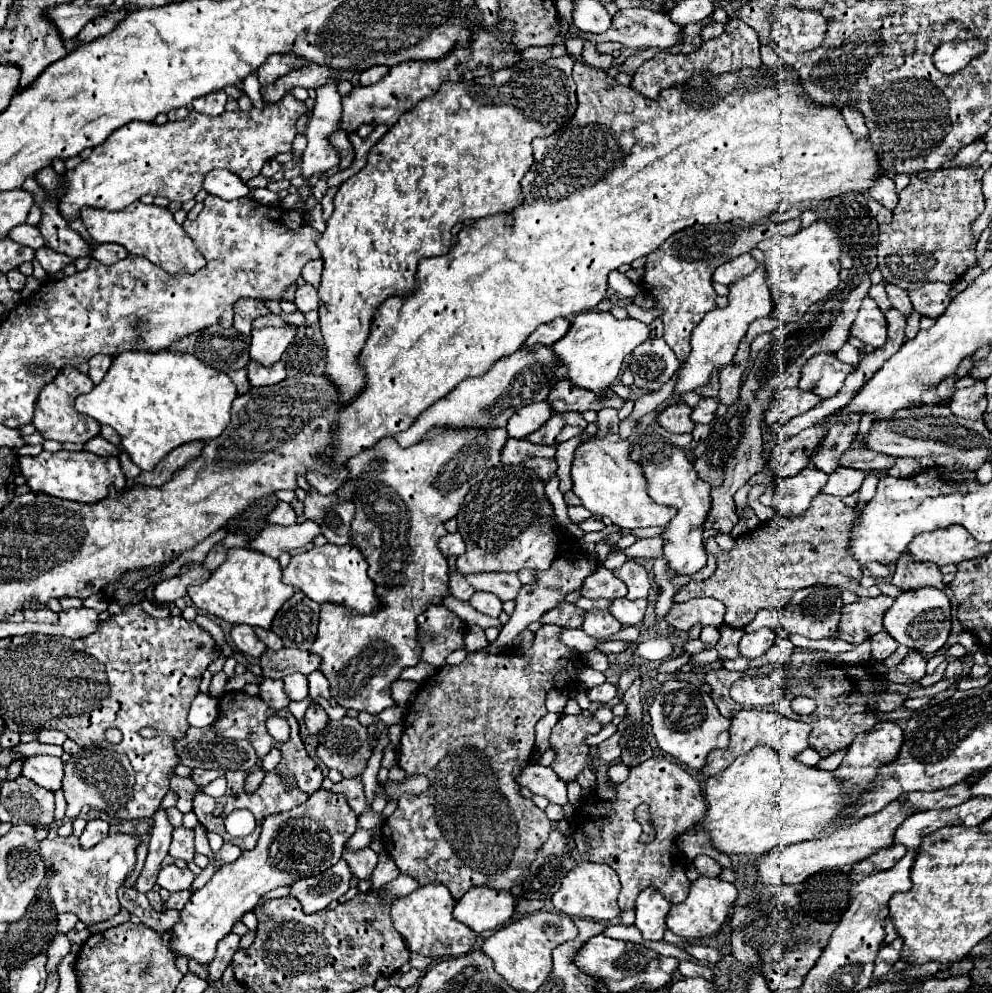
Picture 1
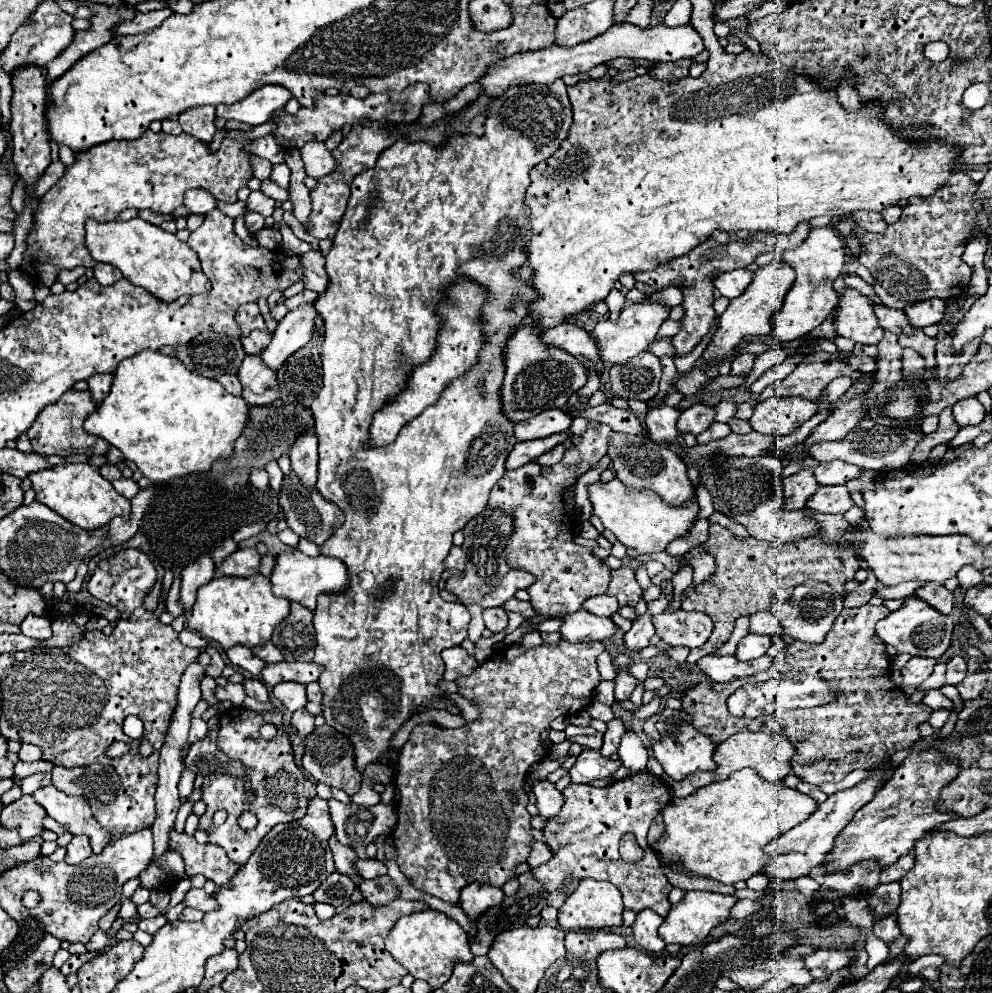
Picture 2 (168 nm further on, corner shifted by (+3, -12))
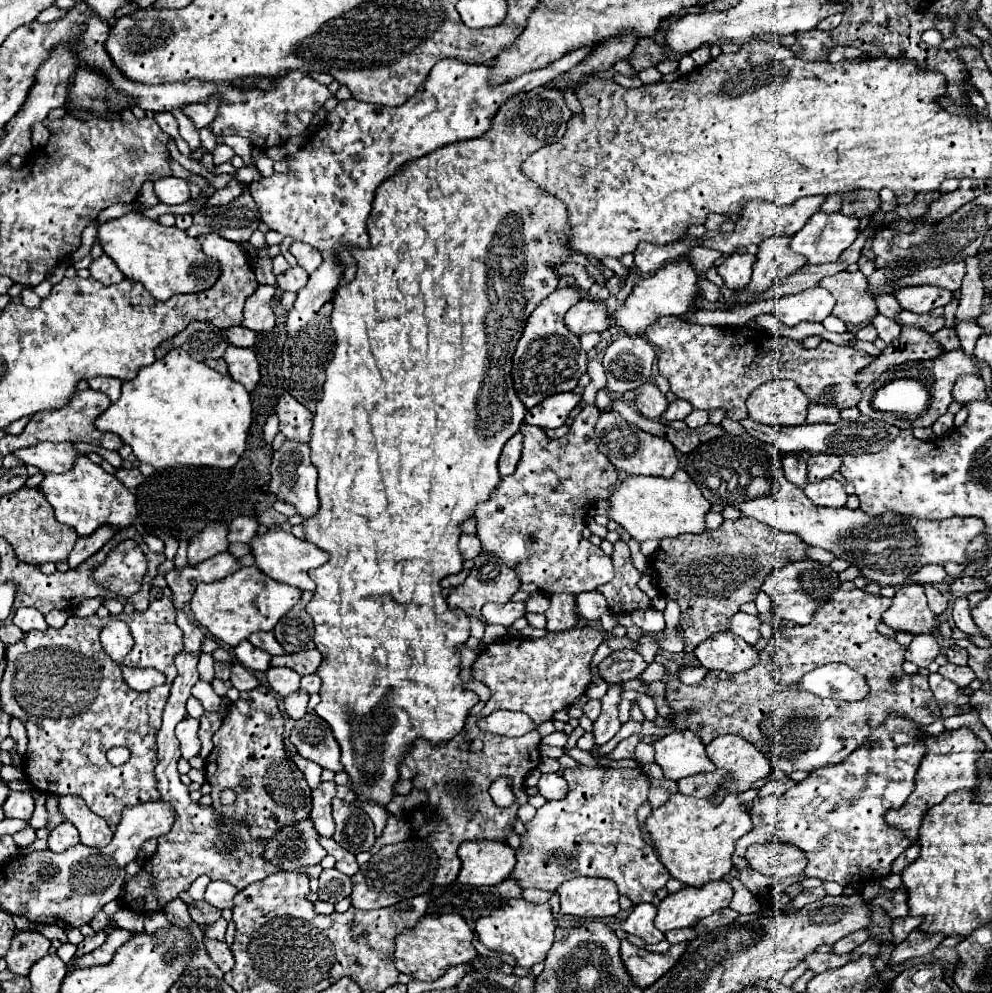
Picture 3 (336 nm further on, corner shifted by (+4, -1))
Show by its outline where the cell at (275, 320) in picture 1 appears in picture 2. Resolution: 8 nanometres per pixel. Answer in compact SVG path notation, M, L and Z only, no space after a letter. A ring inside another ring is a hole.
M254 330L252 334L240 338L242 342L242 348L246 354L262 354L262 350L266 348L266 344L270 344L270 334L268 332L260 332L260 330Z

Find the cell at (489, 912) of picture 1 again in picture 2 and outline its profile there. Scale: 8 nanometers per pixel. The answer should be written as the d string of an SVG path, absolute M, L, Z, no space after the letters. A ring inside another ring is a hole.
M472 882L460 892L460 908L476 922L476 916L480 916L484 910L500 904L504 898L502 888L484 884L484 882Z

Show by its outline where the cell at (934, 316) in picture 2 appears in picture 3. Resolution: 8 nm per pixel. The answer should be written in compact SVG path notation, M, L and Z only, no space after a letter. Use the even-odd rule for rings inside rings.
M921 285L903 287L899 293L895 293L895 297L903 309L923 315L923 313L929 313L937 307L947 305L951 301L953 293L941 287Z

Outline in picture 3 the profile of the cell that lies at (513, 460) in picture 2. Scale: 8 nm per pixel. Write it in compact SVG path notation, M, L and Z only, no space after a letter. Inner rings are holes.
M515 433L503 447L503 453L499 457L499 473L501 475L511 475L517 461L519 461L519 455L521 455L521 449L523 449L523 437L521 433Z

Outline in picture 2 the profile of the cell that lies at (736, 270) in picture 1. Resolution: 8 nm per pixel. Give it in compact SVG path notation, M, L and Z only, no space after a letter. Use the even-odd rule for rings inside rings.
M744 268L744 270L722 272L722 274L716 278L714 286L720 290L722 296L726 296L726 298L732 300L732 298L740 296L740 294L748 288L750 282L752 282L752 272Z

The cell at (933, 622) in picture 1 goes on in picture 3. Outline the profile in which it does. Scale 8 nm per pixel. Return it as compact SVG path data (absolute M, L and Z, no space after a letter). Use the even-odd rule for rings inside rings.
M905 583L897 587L891 607L883 613L883 623L903 633L937 633L939 617L929 609L921 585Z

